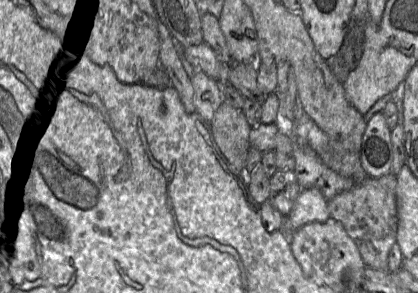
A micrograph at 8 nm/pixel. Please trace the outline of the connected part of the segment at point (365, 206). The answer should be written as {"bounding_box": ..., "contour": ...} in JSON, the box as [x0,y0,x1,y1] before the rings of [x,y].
{"bounding_box":[328,173,397,273],"contour":[[[393,173],[380,178],[366,178],[328,200],[330,217],[339,221],[357,244],[366,266],[387,273],[389,253],[397,243],[396,184],[397,178]]]}

